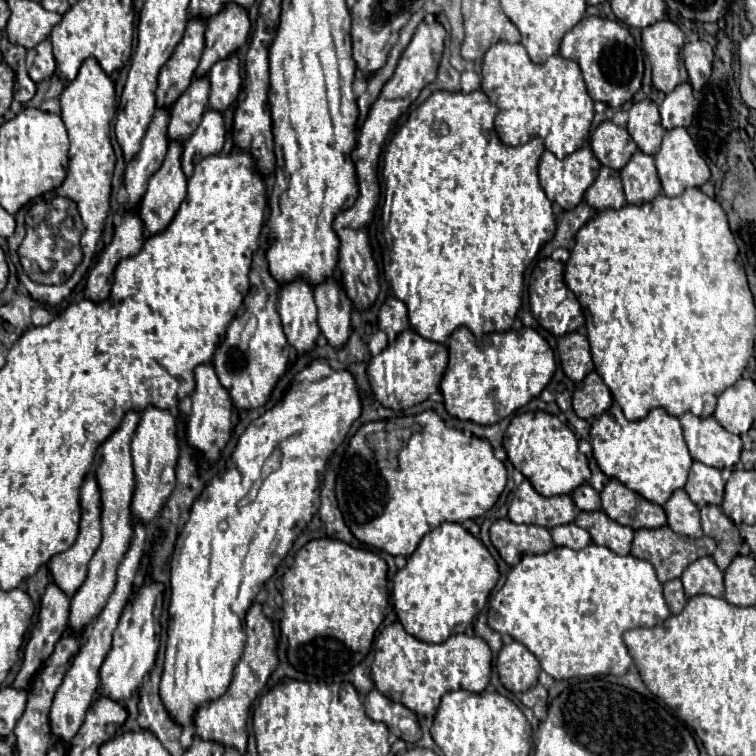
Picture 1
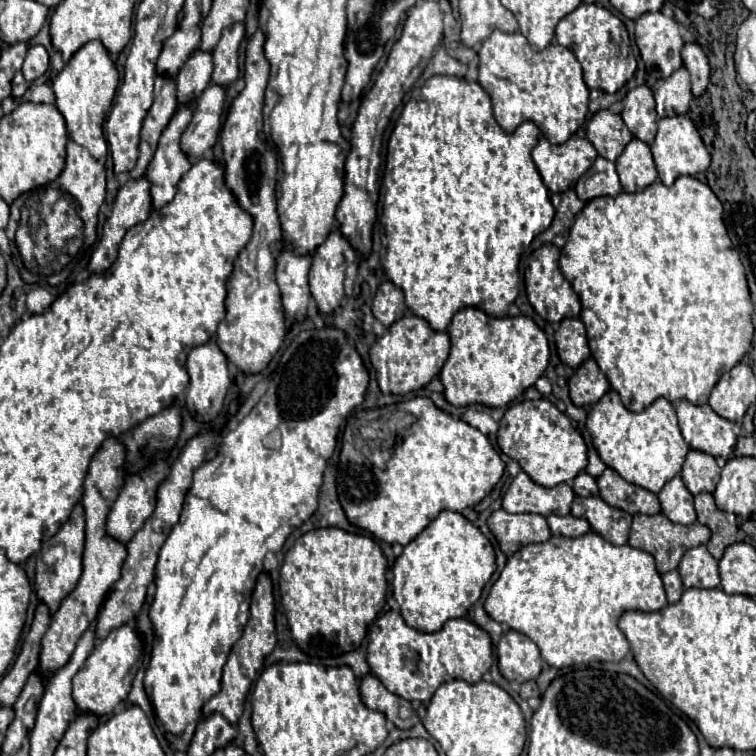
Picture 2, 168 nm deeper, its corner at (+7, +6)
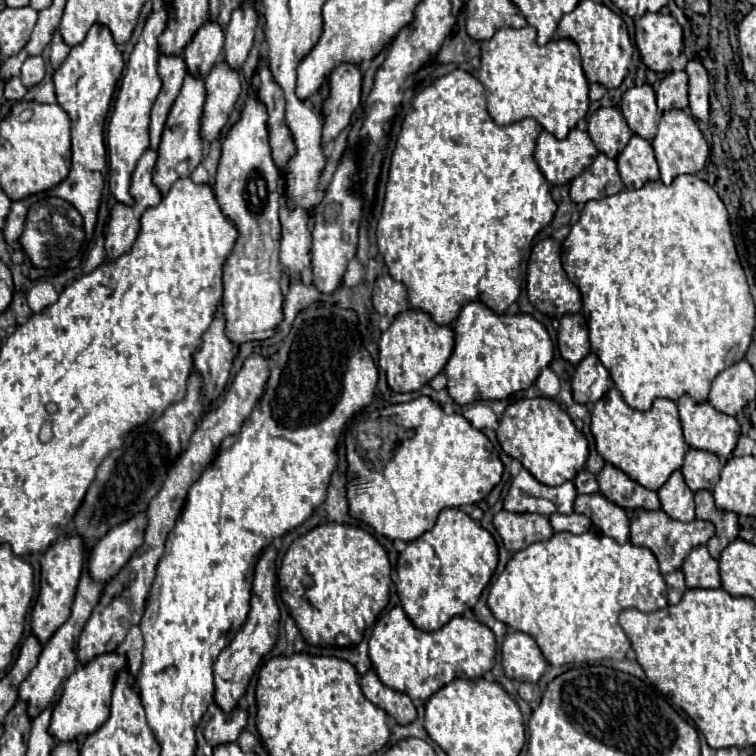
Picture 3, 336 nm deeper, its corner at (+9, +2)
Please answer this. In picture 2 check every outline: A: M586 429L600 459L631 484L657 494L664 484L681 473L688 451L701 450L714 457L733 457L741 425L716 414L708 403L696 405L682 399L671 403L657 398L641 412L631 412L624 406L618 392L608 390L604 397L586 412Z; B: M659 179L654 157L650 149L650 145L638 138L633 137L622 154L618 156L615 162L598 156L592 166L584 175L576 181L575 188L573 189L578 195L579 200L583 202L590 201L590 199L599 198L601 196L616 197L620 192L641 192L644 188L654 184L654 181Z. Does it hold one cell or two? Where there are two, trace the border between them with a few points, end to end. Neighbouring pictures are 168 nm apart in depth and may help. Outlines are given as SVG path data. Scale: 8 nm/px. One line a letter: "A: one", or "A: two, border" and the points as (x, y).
A: two, border (674, 404), (679, 430), (683, 440), (691, 448)
B: two, border (615, 162), (616, 173), (623, 191)

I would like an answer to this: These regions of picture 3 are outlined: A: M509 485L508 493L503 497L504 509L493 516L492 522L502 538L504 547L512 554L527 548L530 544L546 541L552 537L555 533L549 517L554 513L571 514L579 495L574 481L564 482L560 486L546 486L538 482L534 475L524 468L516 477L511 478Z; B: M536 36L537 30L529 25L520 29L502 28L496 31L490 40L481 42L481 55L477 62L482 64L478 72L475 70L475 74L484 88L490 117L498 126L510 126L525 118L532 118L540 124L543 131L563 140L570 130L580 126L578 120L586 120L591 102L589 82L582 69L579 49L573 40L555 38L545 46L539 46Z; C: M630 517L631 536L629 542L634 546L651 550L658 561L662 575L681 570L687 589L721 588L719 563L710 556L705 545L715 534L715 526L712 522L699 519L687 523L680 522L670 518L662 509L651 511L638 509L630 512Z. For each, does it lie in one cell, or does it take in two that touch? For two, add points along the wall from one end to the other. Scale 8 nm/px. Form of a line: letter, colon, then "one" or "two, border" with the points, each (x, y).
A: two, border (503, 510), (535, 512), (548, 517)
B: one
C: two, border (704, 545), (696, 545), (685, 556), (680, 566), (681, 569)

